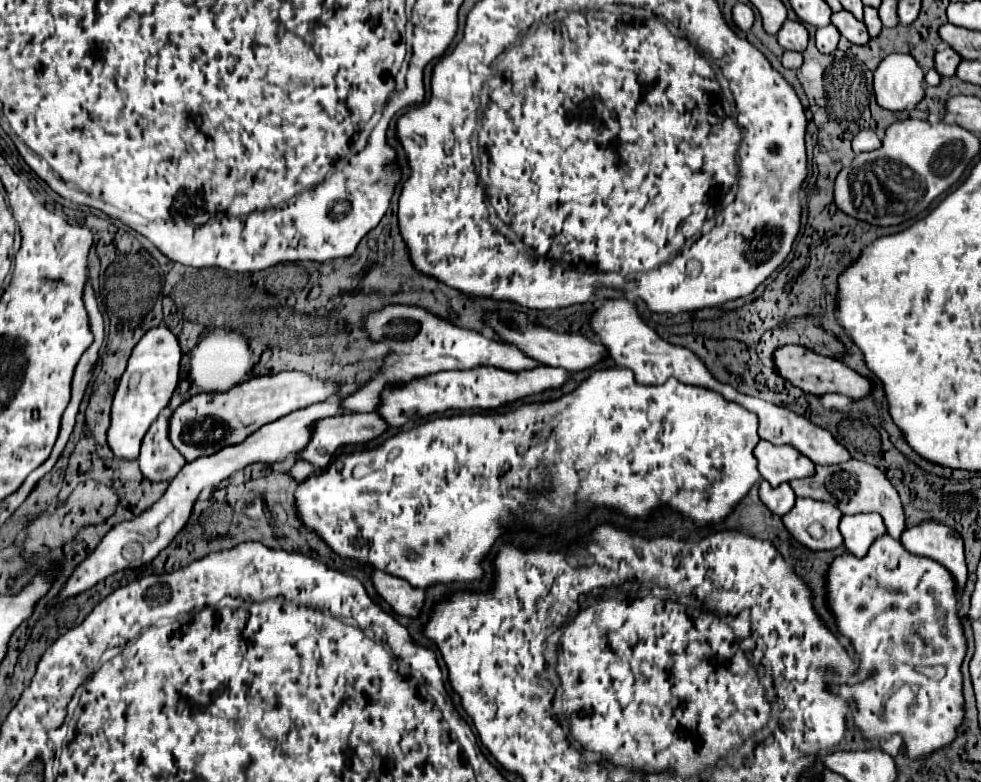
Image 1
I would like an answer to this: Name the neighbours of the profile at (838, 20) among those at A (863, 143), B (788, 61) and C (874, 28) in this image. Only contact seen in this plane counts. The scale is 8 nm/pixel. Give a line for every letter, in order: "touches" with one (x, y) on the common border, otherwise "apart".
A: apart
B: apart
C: touches (866, 28)

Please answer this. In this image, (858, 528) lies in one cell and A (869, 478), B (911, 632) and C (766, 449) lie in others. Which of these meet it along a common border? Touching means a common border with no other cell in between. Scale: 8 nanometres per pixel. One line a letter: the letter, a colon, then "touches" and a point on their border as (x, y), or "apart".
A: touches (871, 512)
B: touches (867, 550)
C: apart

